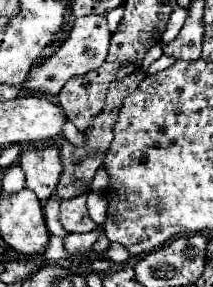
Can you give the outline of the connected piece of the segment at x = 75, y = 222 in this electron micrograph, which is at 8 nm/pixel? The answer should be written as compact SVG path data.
M83 194L79 198L71 198L71 200L61 202L59 222L67 232L93 232L93 230L97 230L97 224L87 214L85 200L87 200L87 196Z

